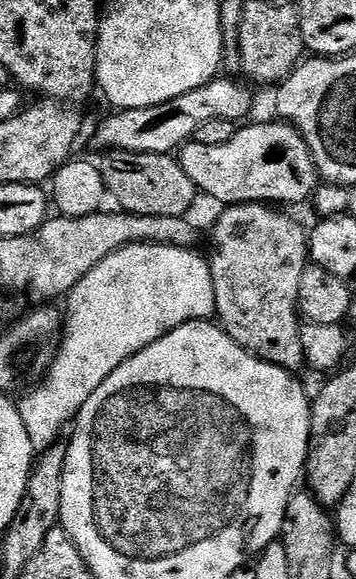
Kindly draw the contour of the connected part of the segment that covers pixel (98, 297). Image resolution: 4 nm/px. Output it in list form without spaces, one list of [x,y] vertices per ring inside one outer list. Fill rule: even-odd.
[[[130,244],[108,254],[95,268],[88,270],[88,274],[84,274],[80,283],[65,297],[64,331],[58,355],[50,362],[45,373],[46,381],[18,404],[28,438],[35,449],[45,450],[57,441],[54,439],[61,434],[62,427],[77,417],[79,410],[108,378],[108,374],[112,374],[112,370],[140,350],[152,346],[152,342],[176,326],[189,320],[210,320],[215,315],[215,306],[216,290],[212,290],[210,261],[194,248],[177,248],[171,244]]]

